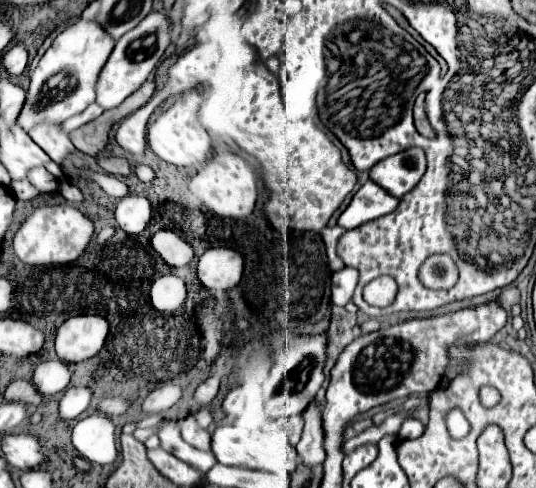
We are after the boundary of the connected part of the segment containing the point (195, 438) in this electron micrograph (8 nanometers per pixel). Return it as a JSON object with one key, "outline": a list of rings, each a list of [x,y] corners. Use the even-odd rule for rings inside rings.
{"outline":[[[188,416],[184,420],[180,420],[180,428],[182,428],[182,438],[198,448],[198,450],[210,450],[210,432],[200,428],[194,420],[194,416]]]}

